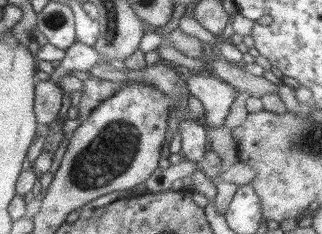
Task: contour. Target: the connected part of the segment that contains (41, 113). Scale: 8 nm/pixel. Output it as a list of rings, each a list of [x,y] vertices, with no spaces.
[[[36,80],[35,116],[41,128],[56,120],[62,107],[62,91],[52,80]]]

